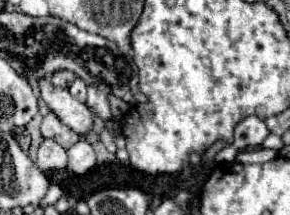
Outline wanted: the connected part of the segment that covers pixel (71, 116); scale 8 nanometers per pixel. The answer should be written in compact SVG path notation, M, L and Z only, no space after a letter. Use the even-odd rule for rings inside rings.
M40 79L38 87L40 87L42 99L58 115L58 119L62 123L66 123L68 127L72 127L80 135L84 135L92 127L90 109L84 103L80 103L78 99L74 99L68 89L54 87L48 79Z

